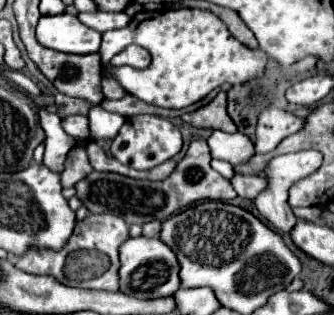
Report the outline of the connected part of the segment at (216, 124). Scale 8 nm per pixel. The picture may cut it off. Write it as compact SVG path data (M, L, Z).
M219 92L207 106L183 114L183 122L195 126L195 128L211 128L211 130L223 130L223 132L237 132L237 126L227 114L227 92Z

